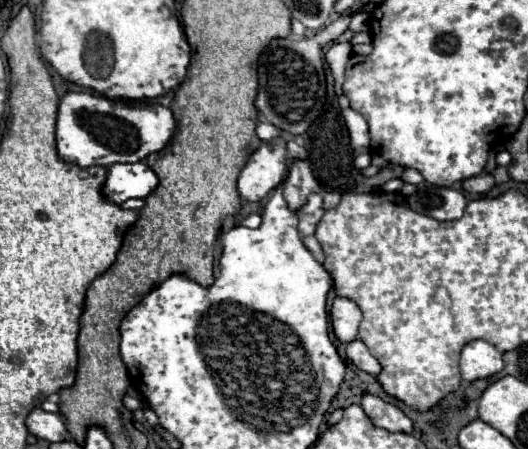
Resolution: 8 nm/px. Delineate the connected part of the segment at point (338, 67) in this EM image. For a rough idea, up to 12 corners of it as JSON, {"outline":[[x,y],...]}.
{"outline":[[350,42],[334,44],[326,62],[336,80],[336,94],[342,94],[344,68],[352,56]]}

